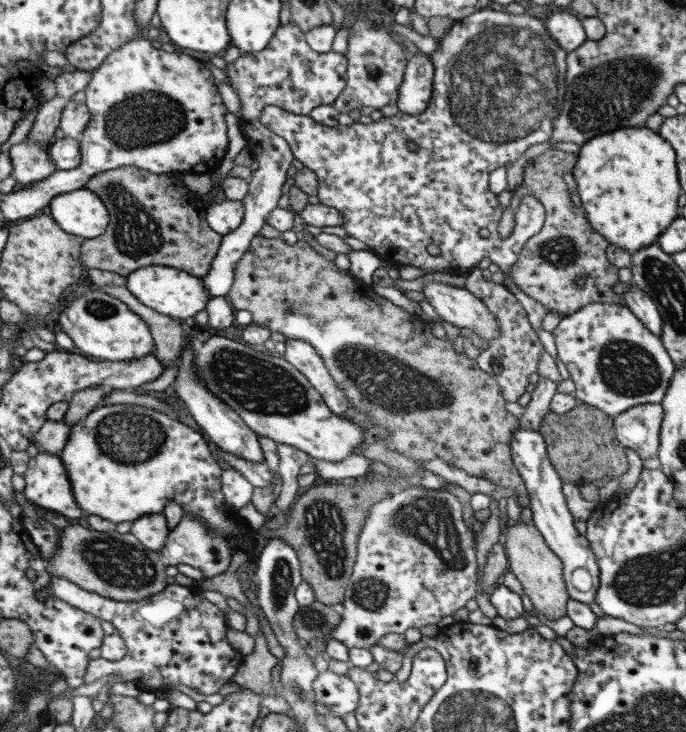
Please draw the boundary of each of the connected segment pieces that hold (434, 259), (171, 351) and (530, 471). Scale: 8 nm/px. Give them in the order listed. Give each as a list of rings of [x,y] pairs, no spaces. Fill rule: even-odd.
[[[488,7],[479,9],[461,21],[451,24],[446,35],[438,42],[438,49],[431,53],[431,66],[433,67],[433,79],[431,79],[430,99],[425,110],[419,114],[405,114],[400,110],[395,115],[381,117],[377,121],[369,124],[353,122],[351,125],[325,126],[314,121],[309,115],[294,115],[281,110],[279,107],[269,105],[260,110],[259,122],[275,135],[283,138],[291,150],[292,157],[299,160],[301,164],[315,173],[318,180],[316,196],[317,202],[323,206],[333,208],[340,212],[343,220],[340,224],[348,236],[353,236],[365,244],[365,250],[378,256],[383,262],[403,266],[415,266],[421,270],[439,270],[448,273],[466,274],[477,265],[481,258],[489,258],[490,262],[498,266],[498,270],[508,272],[511,265],[517,260],[521,247],[535,234],[537,234],[544,223],[543,205],[534,196],[523,196],[519,200],[519,205],[514,212],[514,226],[511,235],[507,238],[497,237],[497,222],[501,216],[501,206],[497,203],[497,197],[487,188],[488,174],[496,168],[503,167],[507,162],[513,162],[519,158],[527,148],[534,144],[547,142],[551,138],[552,120],[559,114],[561,104],[563,104],[565,89],[566,56],[565,50],[547,35],[545,22],[527,14],[513,16],[504,11],[495,12]],[[411,141],[415,143],[417,150],[410,152],[405,143]],[[481,230],[487,230],[486,235]],[[427,246],[437,248],[434,256],[427,252]]]
[[[103,286],[98,289],[109,296],[118,298],[127,308],[141,317],[149,327],[154,342],[155,358],[169,368],[173,364],[182,344],[183,331],[179,327],[179,320],[170,316],[159,314],[155,309],[143,306],[123,286]]]
[[[518,422],[518,427],[511,433],[508,445],[512,463],[523,481],[529,500],[530,523],[541,534],[547,548],[561,560],[564,585],[570,598],[588,606],[594,601],[594,594],[599,584],[599,568],[587,540],[584,536],[580,536],[573,527],[573,519],[561,492],[563,481],[548,459],[544,438],[538,430],[522,427]],[[580,568],[586,570],[592,578],[591,589],[583,592],[571,585],[571,573]]]

